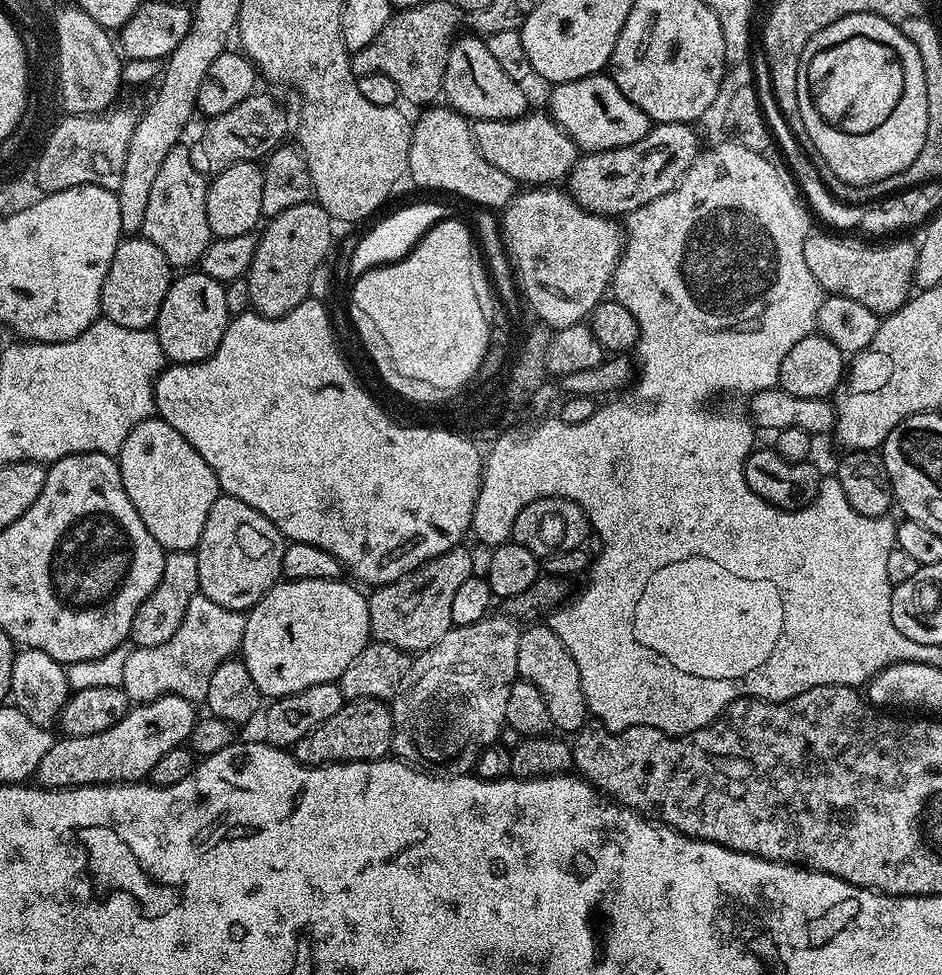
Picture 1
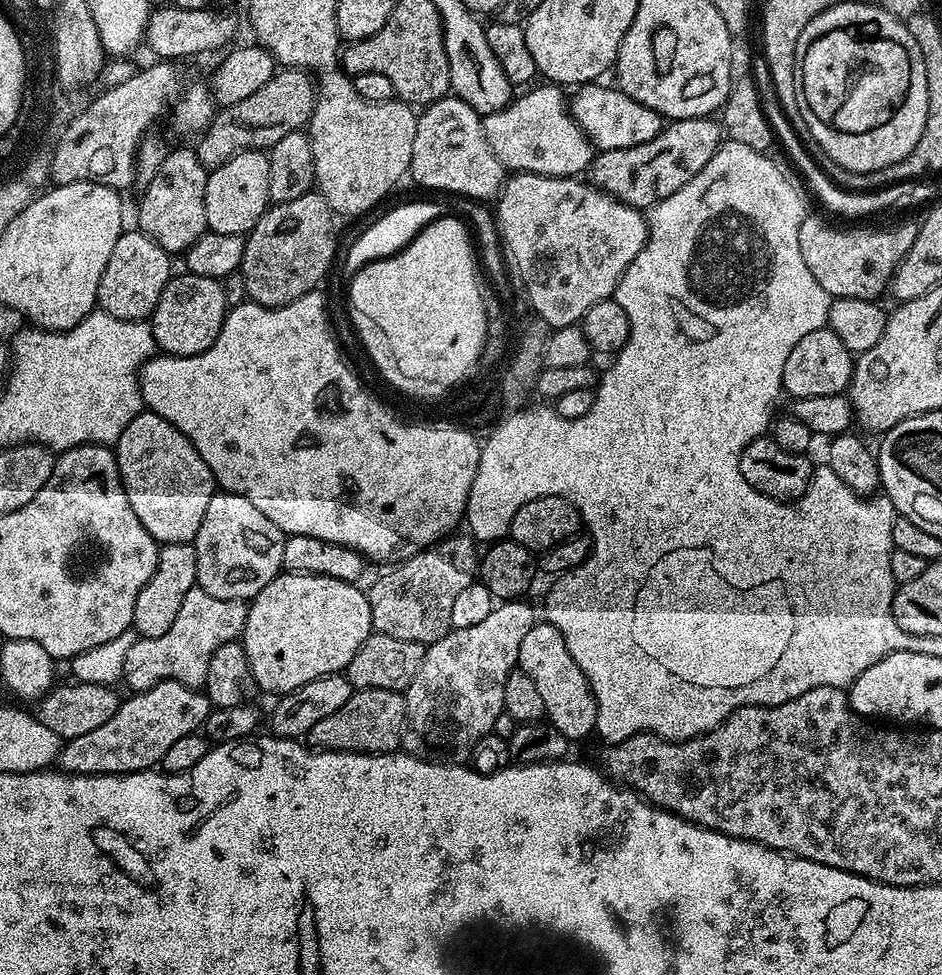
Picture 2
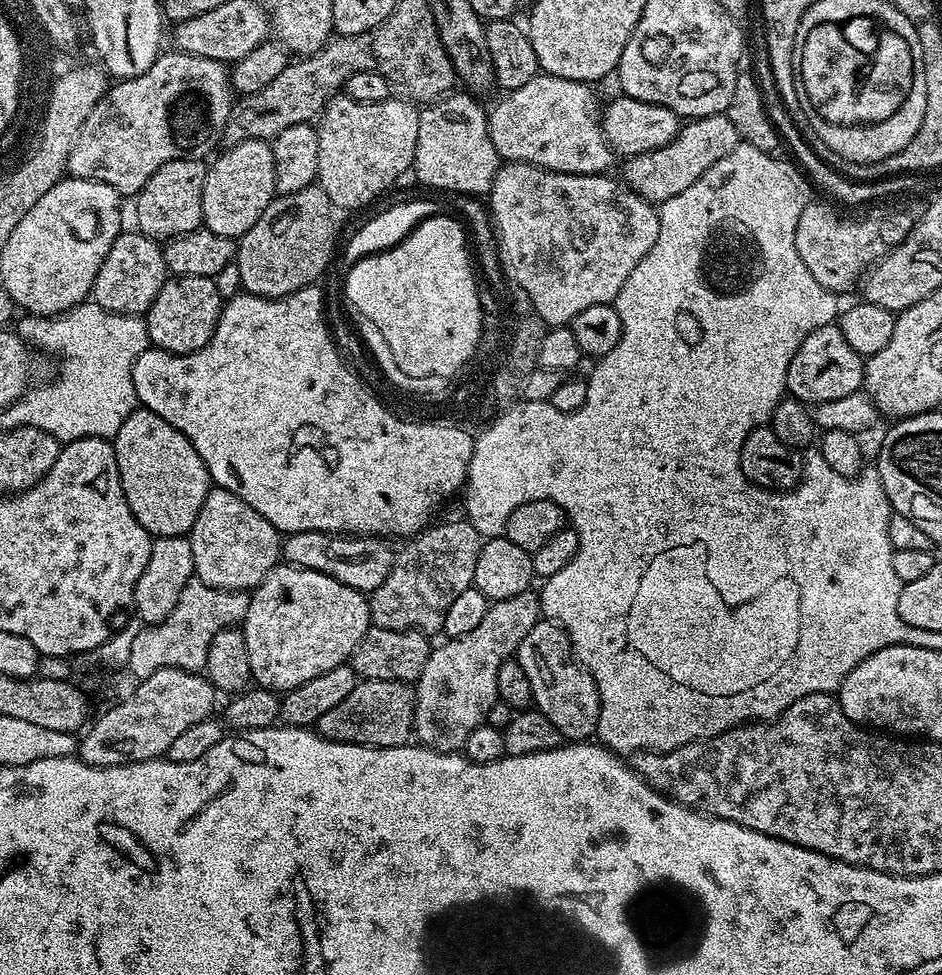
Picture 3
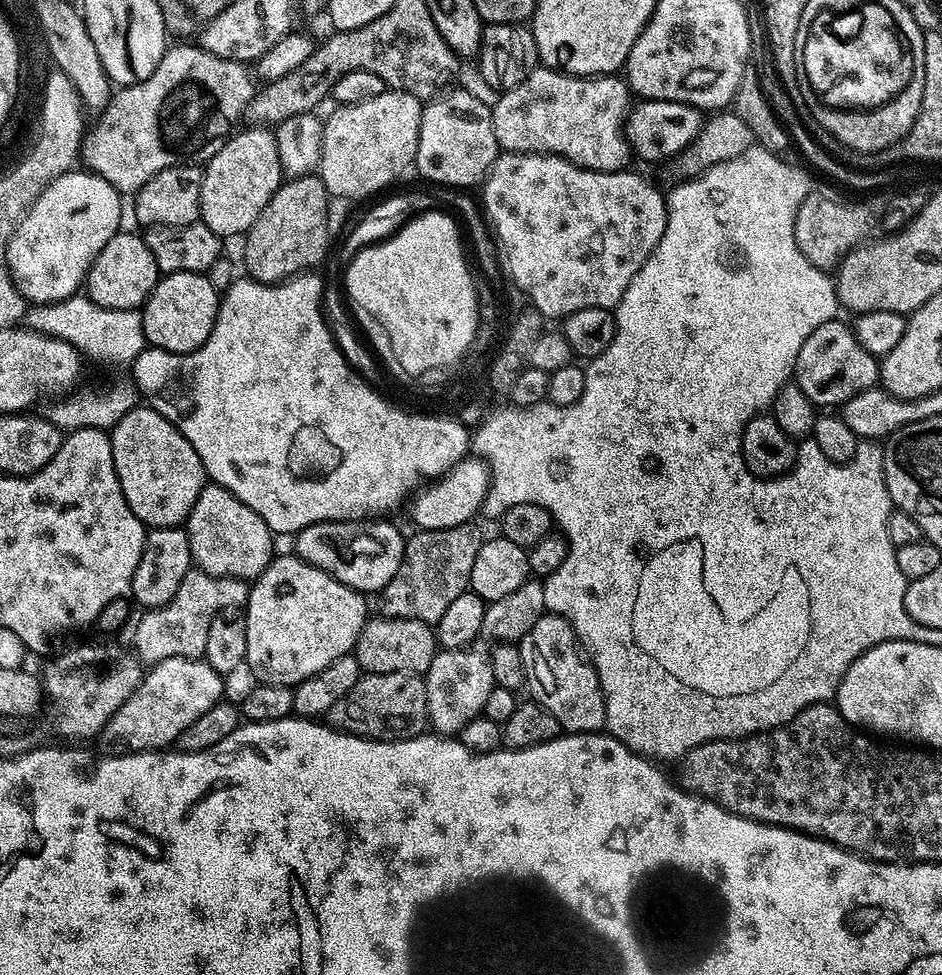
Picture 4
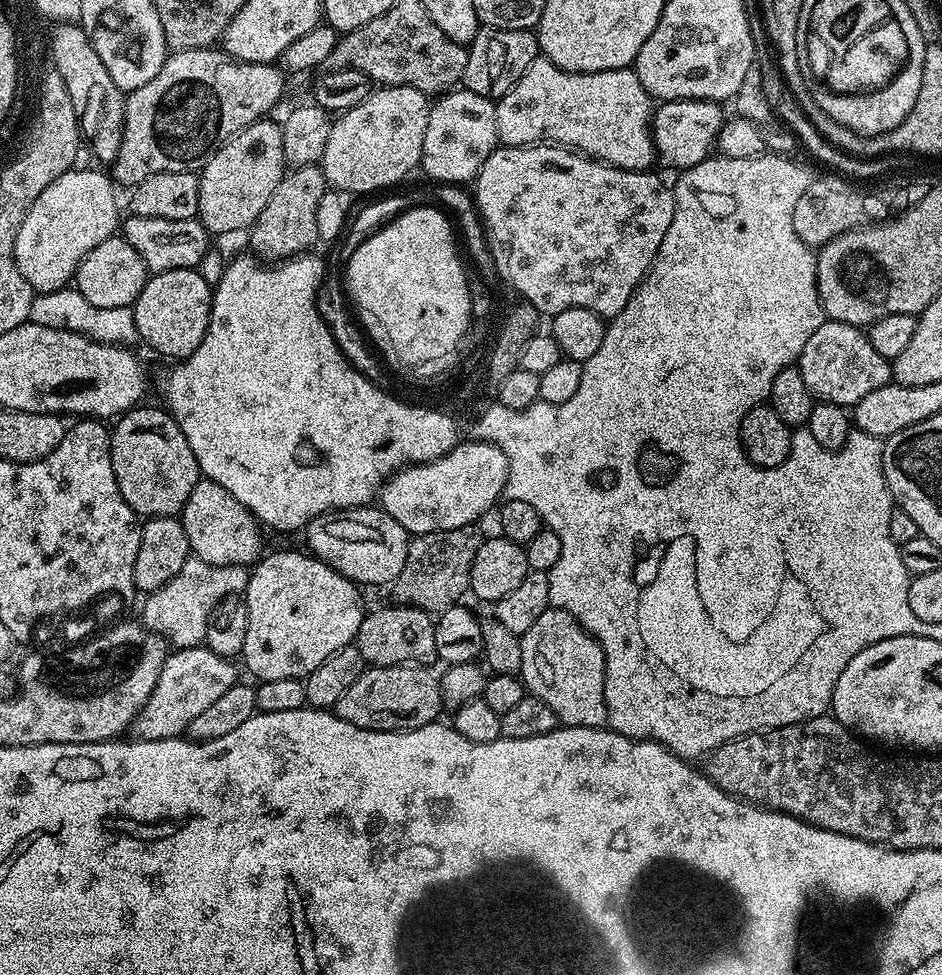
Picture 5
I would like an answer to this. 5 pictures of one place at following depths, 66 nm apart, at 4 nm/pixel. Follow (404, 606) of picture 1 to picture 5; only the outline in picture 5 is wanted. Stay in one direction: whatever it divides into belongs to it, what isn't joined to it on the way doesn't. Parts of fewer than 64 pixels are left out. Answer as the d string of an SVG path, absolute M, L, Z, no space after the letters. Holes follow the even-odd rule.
M467 524L454 530L431 532L421 536L412 536L408 542L406 566L394 582L396 596L401 605L410 608L421 608L424 612L439 614L445 608L451 608L463 592L469 591L468 579L474 554L482 539L479 527Z

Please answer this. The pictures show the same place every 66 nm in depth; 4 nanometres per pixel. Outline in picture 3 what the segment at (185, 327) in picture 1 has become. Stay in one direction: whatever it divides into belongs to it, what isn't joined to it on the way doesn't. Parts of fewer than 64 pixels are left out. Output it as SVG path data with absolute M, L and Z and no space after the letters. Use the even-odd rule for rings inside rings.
M172 276L164 281L162 290L158 290L158 298L154 298L146 313L149 341L167 352L183 354L202 350L218 326L221 307L222 301L213 277Z

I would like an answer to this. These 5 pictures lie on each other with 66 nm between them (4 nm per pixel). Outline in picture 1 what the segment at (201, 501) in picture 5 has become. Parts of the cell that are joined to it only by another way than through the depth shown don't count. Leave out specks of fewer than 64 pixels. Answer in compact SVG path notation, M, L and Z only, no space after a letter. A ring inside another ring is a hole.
M221 494L214 506L210 506L206 526L202 526L202 538L194 550L198 558L199 595L210 598L210 602L218 602L218 606L247 613L281 579L285 547L285 536L276 529L274 522L270 522L270 518L258 514L258 510L246 506L246 502L238 498Z

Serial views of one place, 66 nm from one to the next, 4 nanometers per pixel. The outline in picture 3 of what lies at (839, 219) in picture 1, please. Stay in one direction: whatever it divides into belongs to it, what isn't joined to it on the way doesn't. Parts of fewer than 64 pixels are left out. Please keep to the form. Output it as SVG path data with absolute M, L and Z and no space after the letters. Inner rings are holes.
M763 46L757 47L756 57L752 60L750 65L751 71L758 82L758 90L762 94L762 102L768 111L768 117L771 118L772 124L779 131L783 143L788 144L788 148L793 152L795 163L810 177L811 183L817 189L820 188L824 192L829 192L833 201L839 202L844 206L864 206L869 202L875 201L877 198L888 198L893 194L904 194L904 184L908 184L907 178L902 175L898 177L887 176L885 180L852 180L848 179L842 173L830 170L830 166L826 166L826 162L822 162L814 150L810 150L810 146L802 138L800 127L792 123L792 115L788 112L788 107L784 105L782 94L778 90L778 86L774 82L774 70L768 61L768 52Z

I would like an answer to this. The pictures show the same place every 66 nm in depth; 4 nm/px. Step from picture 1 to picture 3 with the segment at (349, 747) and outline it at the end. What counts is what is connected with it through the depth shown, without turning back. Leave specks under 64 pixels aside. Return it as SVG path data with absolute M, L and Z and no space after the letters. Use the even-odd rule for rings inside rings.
M360 680L338 706L322 714L315 731L334 742L367 748L397 748L409 743L414 733L416 690L407 680Z

